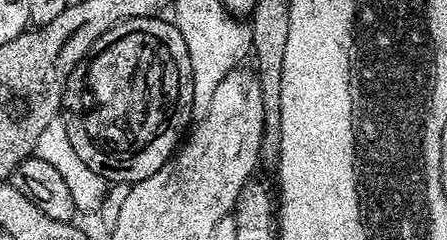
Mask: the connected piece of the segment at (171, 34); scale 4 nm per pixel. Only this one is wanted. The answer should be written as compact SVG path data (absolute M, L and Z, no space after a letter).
M137 17L113 25L97 37L87 56L67 78L61 118L67 125L69 142L77 157L81 157L93 173L105 177L111 185L132 184L153 177L161 165L170 161L192 122L192 105L193 69L181 33L174 22L167 20L166 23L163 17Z

